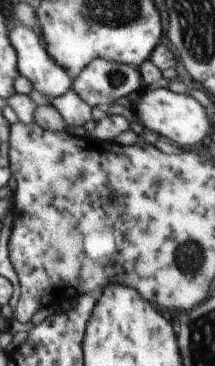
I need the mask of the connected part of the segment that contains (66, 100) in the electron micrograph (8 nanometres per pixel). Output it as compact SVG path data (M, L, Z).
M68 90L62 96L54 98L52 106L64 118L64 122L66 122L66 130L64 132L68 132L68 134L72 134L76 128L84 128L86 122L92 120L92 116L90 116L92 108L86 102L82 102L80 96L74 90Z

